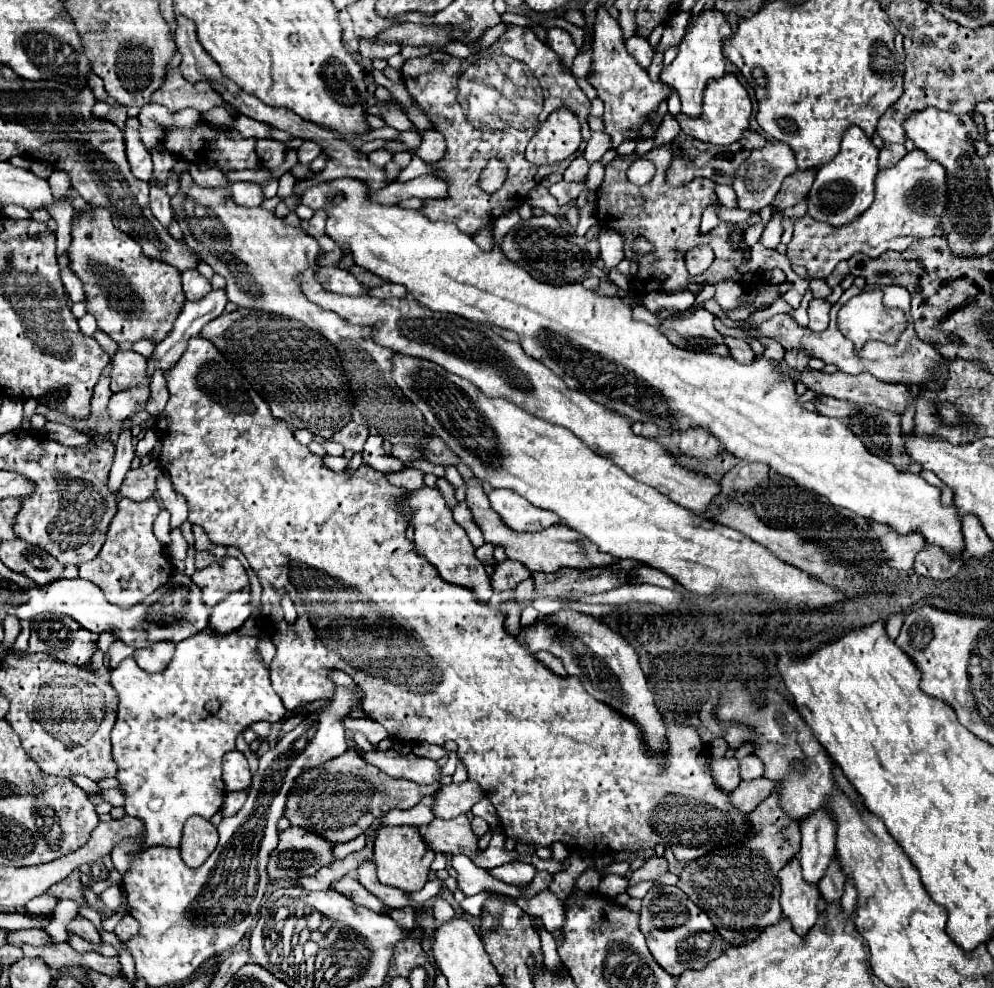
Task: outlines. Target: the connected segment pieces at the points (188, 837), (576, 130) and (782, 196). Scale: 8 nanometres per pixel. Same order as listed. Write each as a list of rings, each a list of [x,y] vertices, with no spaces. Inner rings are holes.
[[[189,817],[183,827],[183,841],[181,841],[181,857],[189,867],[199,867],[213,849],[217,847],[219,835],[211,821],[203,817]]]
[[[569,109],[553,111],[531,137],[525,157],[533,165],[549,165],[573,155],[581,145],[581,123]]]
[[[813,167],[813,169],[797,169],[789,177],[785,177],[773,205],[777,209],[787,209],[787,207],[793,207],[799,201],[803,201],[807,197],[807,193],[809,193],[811,185],[813,185],[815,173],[817,173],[817,167]]]

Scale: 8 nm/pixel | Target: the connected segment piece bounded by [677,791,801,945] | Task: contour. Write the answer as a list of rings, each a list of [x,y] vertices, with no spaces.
[[[773,791],[761,805],[757,805],[757,809],[753,809],[753,813],[749,813],[749,823],[753,825],[753,835],[749,835],[741,845],[723,847],[697,861],[685,863],[685,869],[679,875],[681,881],[677,885],[677,887],[681,887],[681,891],[685,891],[689,895],[689,899],[697,907],[701,907],[709,915],[715,929],[723,935],[723,939],[729,945],[741,945],[741,943],[747,943],[757,937],[757,935],[731,935],[731,929],[735,929],[735,931],[763,929],[781,919],[783,913],[781,913],[781,905],[779,905],[779,871],[789,859],[793,859],[799,853],[799,845],[801,845],[799,821],[793,821],[781,809],[779,791]]]

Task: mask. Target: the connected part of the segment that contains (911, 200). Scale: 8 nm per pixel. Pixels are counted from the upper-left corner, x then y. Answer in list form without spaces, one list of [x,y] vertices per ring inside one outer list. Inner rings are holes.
[[[913,149],[899,163],[877,173],[873,205],[849,225],[833,229],[831,225],[813,221],[809,215],[793,219],[793,239],[787,245],[787,259],[791,265],[805,265],[809,271],[807,277],[825,279],[839,261],[855,253],[879,257],[887,249],[905,251],[913,241],[941,235],[941,221],[949,203],[947,189],[945,167]]]

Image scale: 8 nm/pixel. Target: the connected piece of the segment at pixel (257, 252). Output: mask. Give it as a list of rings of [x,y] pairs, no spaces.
[[[195,185],[187,195],[177,193],[171,199],[171,205],[187,245],[199,259],[209,263],[215,273],[227,279],[227,297],[231,303],[301,321],[337,347],[341,365],[345,365],[345,375],[351,377],[349,387],[355,397],[353,421],[367,425],[369,433],[383,437],[383,441],[389,441],[391,445],[407,443],[419,449],[427,445],[427,421],[401,389],[393,385],[391,373],[395,351],[373,341],[377,327],[349,325],[349,321],[333,311],[321,309],[301,293],[297,277],[301,277],[305,269],[313,269],[313,275],[317,277],[317,269],[321,269],[321,247],[313,237],[301,227],[285,225],[283,219],[273,215],[273,211],[235,205],[229,201],[227,191],[199,189]]]

